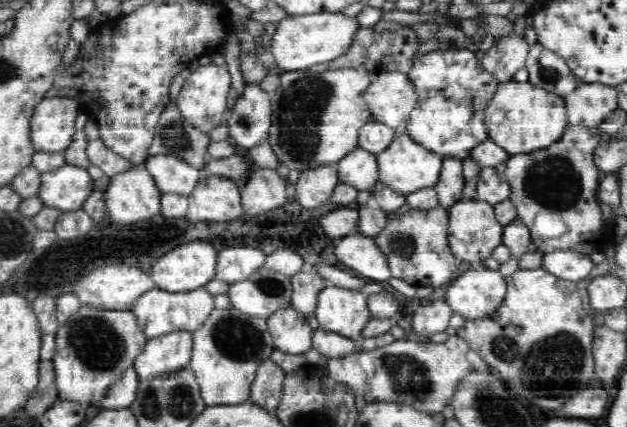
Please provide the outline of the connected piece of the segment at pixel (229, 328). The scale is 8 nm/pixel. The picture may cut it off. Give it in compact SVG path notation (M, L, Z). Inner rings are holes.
M231 307L226 310L214 308L204 320L204 323L194 331L194 345L190 368L197 377L201 396L207 406L242 404L250 401L252 383L254 383L257 371L265 360L270 360L270 355L276 350L276 344L267 320L248 315Z

